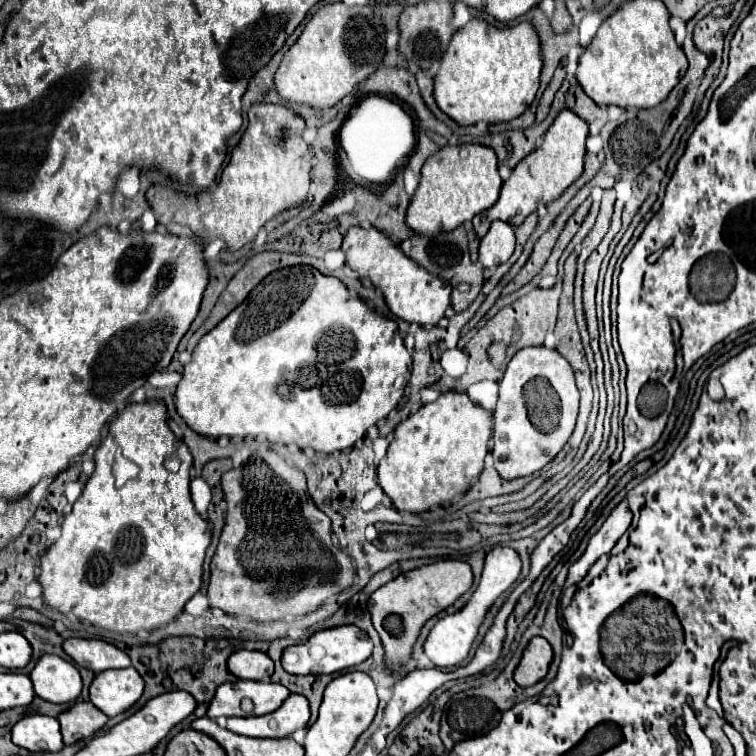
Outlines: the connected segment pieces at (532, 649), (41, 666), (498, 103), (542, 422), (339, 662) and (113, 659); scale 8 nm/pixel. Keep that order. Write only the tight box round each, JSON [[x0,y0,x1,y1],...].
[[514,638,552,686],[30,654,82,704],[434,18,540,126],[494,346,578,480],[282,626,372,674],[62,638,130,674]]

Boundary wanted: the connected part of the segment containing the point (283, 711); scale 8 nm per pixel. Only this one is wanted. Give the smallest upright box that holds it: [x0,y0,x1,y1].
[228,694,310,738]

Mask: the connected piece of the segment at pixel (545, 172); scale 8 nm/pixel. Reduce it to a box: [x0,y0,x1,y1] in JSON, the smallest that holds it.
[472,112,588,238]

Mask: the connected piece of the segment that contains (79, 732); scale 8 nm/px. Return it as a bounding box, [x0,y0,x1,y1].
[58,702,108,744]

